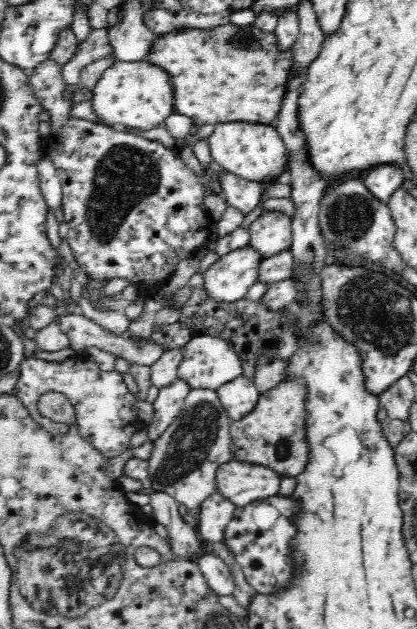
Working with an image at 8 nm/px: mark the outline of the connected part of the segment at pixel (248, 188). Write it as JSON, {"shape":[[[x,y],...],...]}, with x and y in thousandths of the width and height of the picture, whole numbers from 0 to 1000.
{"shape":[[[523,273],[523,293],[544,324],[588,342],[628,324],[633,299],[619,288],[576,283],[552,273]]]}

